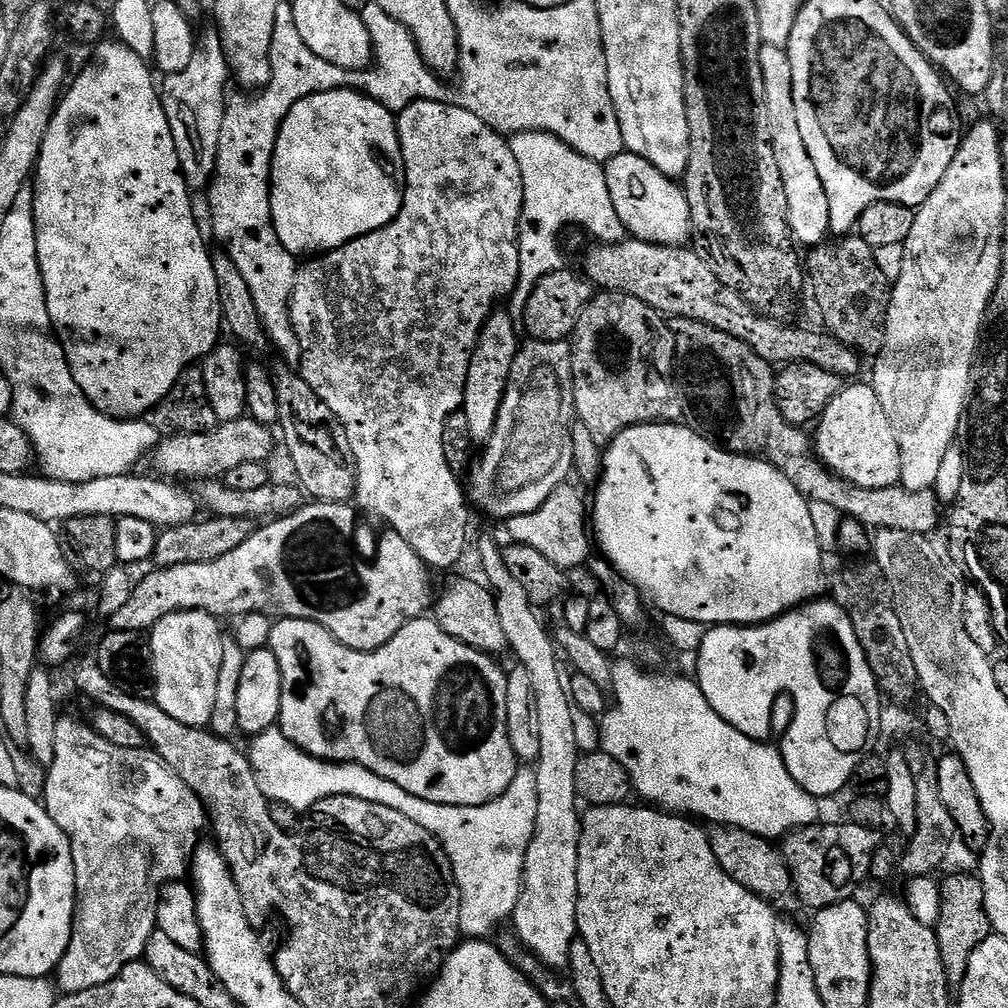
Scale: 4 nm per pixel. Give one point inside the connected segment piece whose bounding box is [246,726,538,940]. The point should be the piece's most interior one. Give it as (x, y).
(486, 845)

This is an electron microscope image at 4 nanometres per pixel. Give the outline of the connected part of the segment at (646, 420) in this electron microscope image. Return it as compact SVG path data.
M601 291L593 295L578 318L570 343L570 400L576 403L575 419L586 425L596 440L611 441L622 430L639 424L675 424L685 419L686 400L676 377L676 340L672 337L669 321L661 313L646 306L646 302L625 292Z

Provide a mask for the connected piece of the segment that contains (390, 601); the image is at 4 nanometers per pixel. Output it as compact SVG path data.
M319 502L305 503L304 507L299 508L297 512L292 512L289 516L281 516L272 518L267 521L268 524L257 527L254 534L250 534L250 538L246 538L246 542L242 542L242 546L238 546L234 550L230 550L230 554L222 554L222 558L218 558L214 562L194 562L186 566L170 566L169 568L153 567L152 572L148 572L144 577L136 580L136 589L134 594L130 594L129 600L122 605L122 610L118 610L110 617L110 624L117 632L138 632L147 633L158 622L162 622L162 618L166 618L175 612L209 612L211 616L217 618L225 618L224 616L232 616L231 618L239 618L250 614L251 612L261 612L273 618L287 618L289 620L309 620L318 626L322 626L328 633L338 642L342 642L342 646L346 646L350 650L358 650L359 652L373 652L382 647L386 642L390 642L390 638L394 638L394 634L398 634L398 630L402 630L402 626L406 626L410 620L421 619L425 615L424 612L433 607L434 604L434 588L432 592L432 576L427 564L423 558L410 546L410 542L406 542L406 538L402 538L397 532L385 531L385 536L380 540L380 549L376 552L376 561L373 564L367 564L364 560L356 557L356 552L352 549L352 539L356 536L356 512L357 509L351 503L346 504L322 504Z

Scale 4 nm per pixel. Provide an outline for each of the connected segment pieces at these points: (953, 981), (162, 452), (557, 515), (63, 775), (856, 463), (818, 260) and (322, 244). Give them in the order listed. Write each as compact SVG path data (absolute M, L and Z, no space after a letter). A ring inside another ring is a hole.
M952 872L940 884L942 914L936 923L938 950L942 954L942 966L948 972L949 985L958 986L964 981L966 966L970 966L970 954L988 936L993 935L992 923L984 909L986 894L979 875L968 872Z
M251 418L225 420L217 423L216 427L208 432L161 439L155 445L150 461L152 460L153 466L160 471L157 473L164 478L197 480L197 482L214 480L234 470L234 466L242 466L242 462L265 463L269 459L267 456L272 452L272 431L269 425L259 424Z
M562 483L538 510L509 518L506 521L507 539L514 544L530 546L530 550L538 550L538 554L546 554L546 558L559 568L571 570L582 567L584 563L585 567L590 560L588 551L594 548L594 544L590 539L590 512L586 504L584 508L584 496L579 490L575 483Z
M61 715L57 722L54 739L54 762L47 769L45 778L45 792L42 797L44 809L54 818L54 822L66 834L66 838L72 847L72 857L74 858L74 870L76 871L76 916L72 920L72 937L70 946L62 958L62 962L56 968L54 973L55 983L59 991L64 994L79 994L82 990L91 988L102 988L106 982L113 980L127 964L135 964L143 957L146 950L146 942L150 940L150 934L157 931L156 926L156 902L158 899L158 884L152 881L152 868L160 868L160 872L168 882L180 882L189 875L192 858L196 854L197 848L202 843L204 828L209 827L210 817L208 809L178 778L178 774L168 763L155 752L147 747L138 750L122 750L122 746L114 746L114 742L106 742L106 738L99 736L92 729L91 723L75 720L72 716Z
M849 383L841 387L840 393L828 403L818 417L820 425L814 432L814 452L821 464L829 472L863 488L895 488L900 484L902 474L902 454L898 446L898 438L890 418L886 418L886 410L882 410L882 402L878 402L878 394L871 383Z
M849 234L835 242L825 243L811 249L812 257L807 257L806 272L810 277L810 288L816 295L816 304L820 307L820 316L824 319L823 327L831 336L840 340L853 351L875 358L884 349L884 331L888 317L888 304L892 301L892 284L882 274L876 261L876 249L871 248L858 234Z
M339 88L302 98L286 114L274 146L270 210L278 242L297 258L333 252L359 236L382 230L404 204L404 159L396 133L397 117L355 88Z

